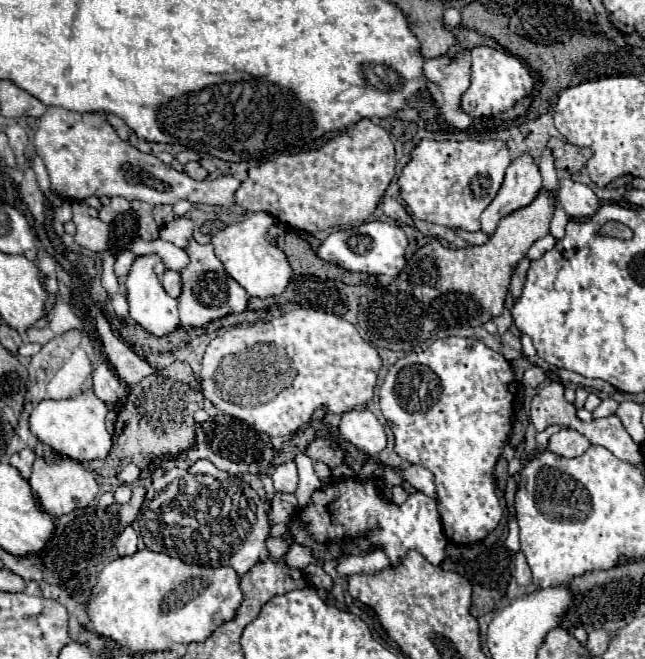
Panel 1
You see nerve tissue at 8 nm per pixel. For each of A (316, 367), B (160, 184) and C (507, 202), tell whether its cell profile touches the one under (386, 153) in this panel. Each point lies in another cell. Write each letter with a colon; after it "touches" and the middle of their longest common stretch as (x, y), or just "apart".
A: apart
B: touches (236, 192)
C: apart

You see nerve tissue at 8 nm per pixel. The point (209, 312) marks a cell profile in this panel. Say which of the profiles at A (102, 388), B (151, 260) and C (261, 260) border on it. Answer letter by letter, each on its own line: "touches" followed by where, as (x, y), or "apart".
A: apart
B: touches (178, 311)
C: touches (227, 271)

